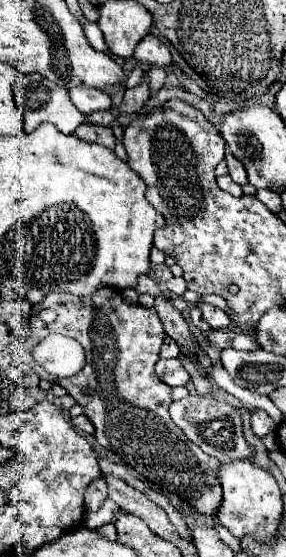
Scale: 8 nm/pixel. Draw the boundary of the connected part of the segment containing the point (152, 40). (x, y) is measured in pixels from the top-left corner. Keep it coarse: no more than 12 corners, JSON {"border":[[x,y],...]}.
{"border":[[149,33],[137,45],[135,59],[169,67],[171,51]]}

